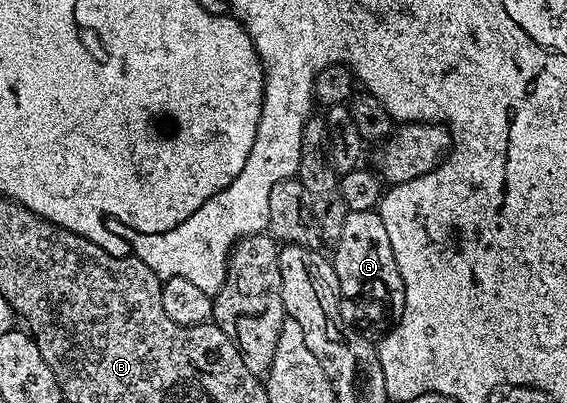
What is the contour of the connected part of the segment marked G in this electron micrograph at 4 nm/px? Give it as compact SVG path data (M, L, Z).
M380 210L348 212L342 237L332 248L331 262L339 277L342 296L353 299L357 307L367 318L373 319L380 313L381 307L389 310L390 320L400 319L405 304L405 286L395 265L395 253L391 249L391 240L387 237L387 228L383 226Z

